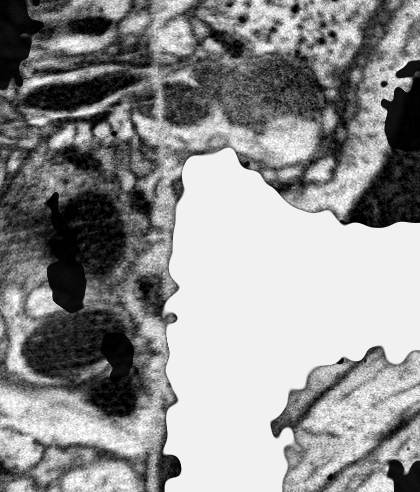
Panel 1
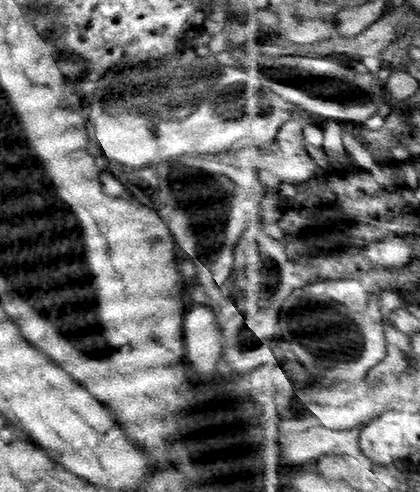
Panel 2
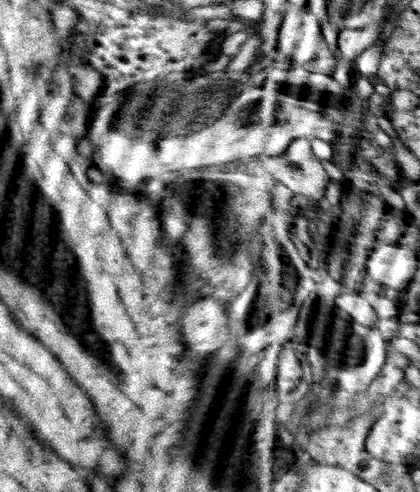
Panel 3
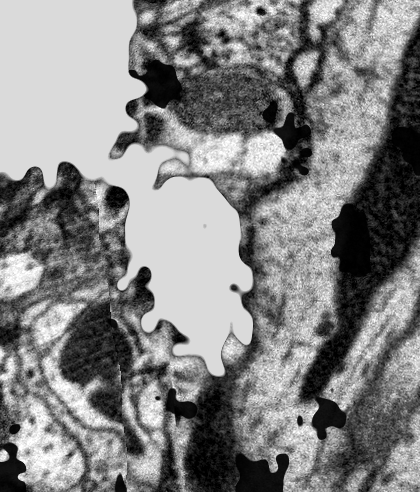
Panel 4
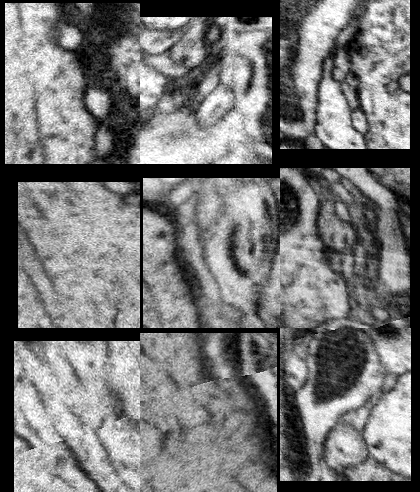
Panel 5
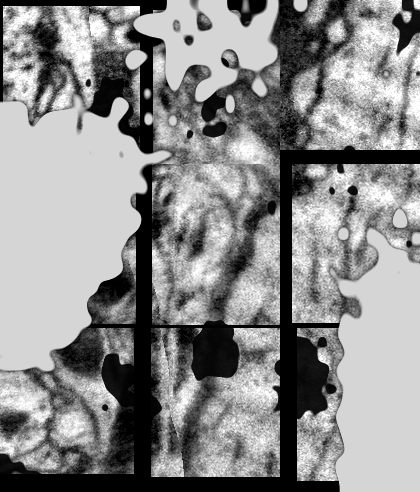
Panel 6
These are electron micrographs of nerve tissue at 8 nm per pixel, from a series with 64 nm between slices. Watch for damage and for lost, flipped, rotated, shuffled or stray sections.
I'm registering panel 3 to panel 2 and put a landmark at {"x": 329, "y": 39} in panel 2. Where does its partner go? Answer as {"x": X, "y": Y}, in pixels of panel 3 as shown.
{"x": 336, "y": 56}

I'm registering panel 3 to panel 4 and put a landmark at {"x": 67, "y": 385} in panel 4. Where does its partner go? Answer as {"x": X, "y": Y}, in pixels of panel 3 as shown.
{"x": 364, "y": 371}

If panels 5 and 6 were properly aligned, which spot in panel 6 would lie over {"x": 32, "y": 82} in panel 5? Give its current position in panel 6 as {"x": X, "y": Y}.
{"x": 376, "y": 75}

